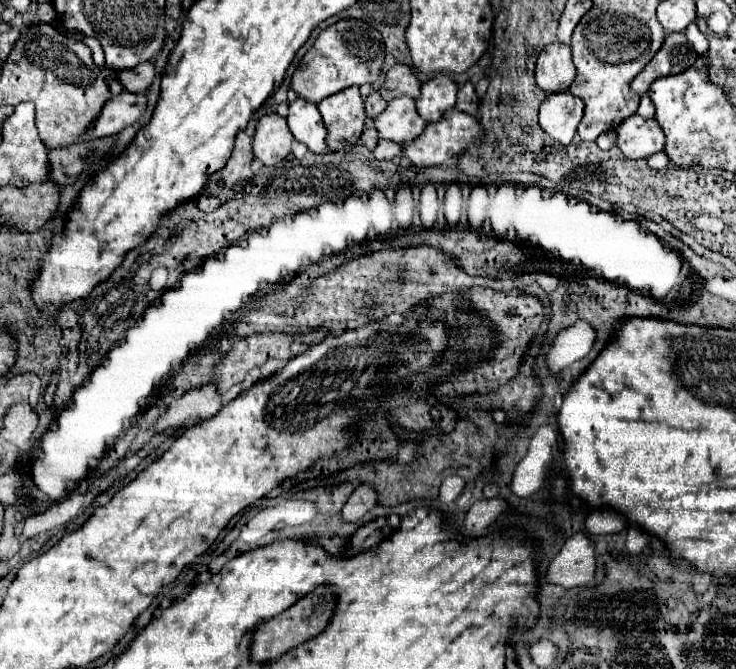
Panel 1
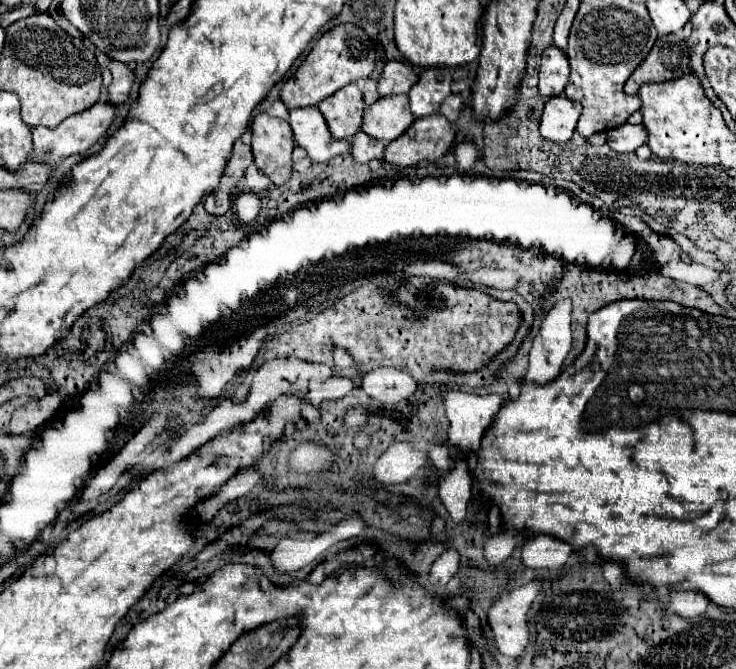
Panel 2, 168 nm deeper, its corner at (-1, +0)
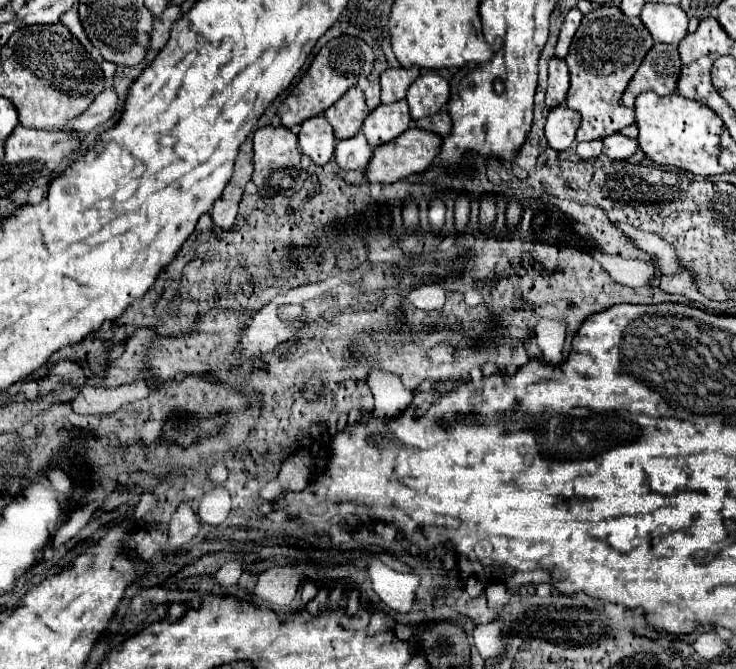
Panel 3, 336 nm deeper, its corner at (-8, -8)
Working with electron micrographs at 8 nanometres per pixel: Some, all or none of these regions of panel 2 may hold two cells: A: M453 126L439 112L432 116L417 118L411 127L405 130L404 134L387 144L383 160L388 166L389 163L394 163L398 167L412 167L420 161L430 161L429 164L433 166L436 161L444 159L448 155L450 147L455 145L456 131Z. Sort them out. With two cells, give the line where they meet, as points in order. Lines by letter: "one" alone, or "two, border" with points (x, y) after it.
A: one

